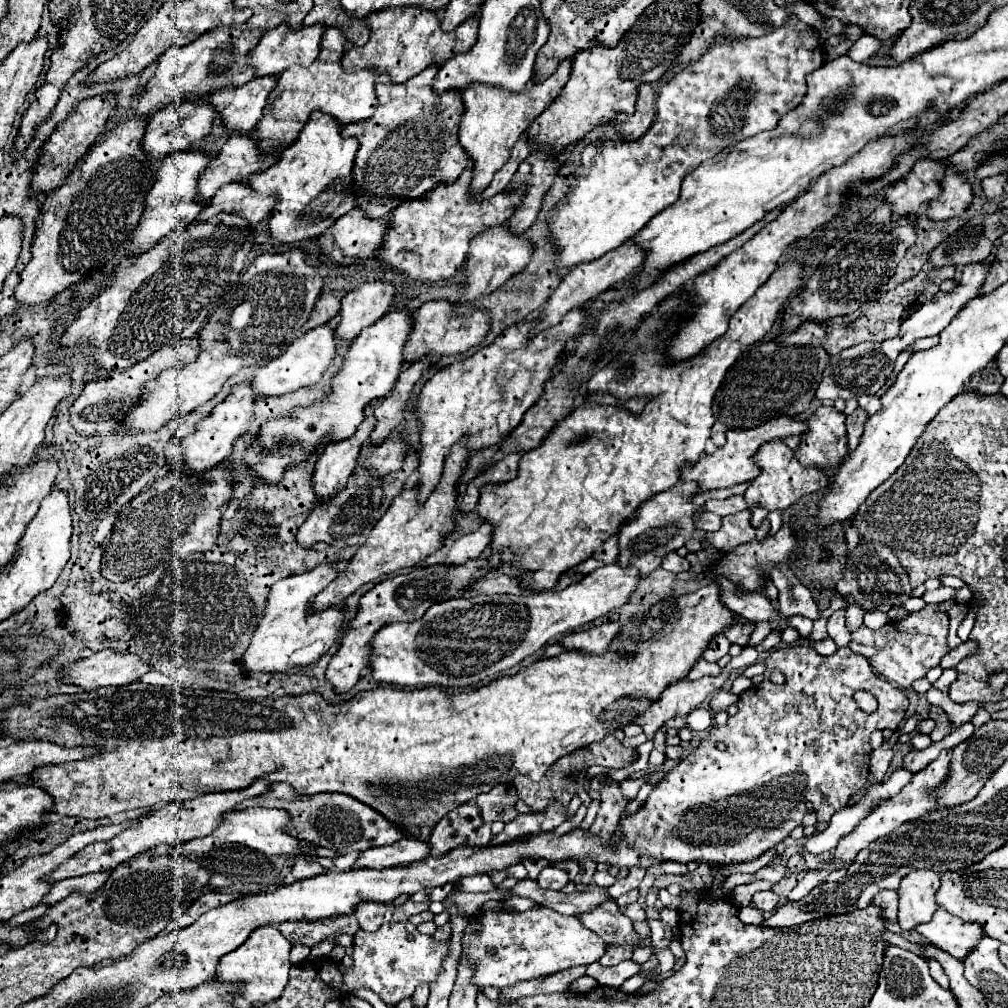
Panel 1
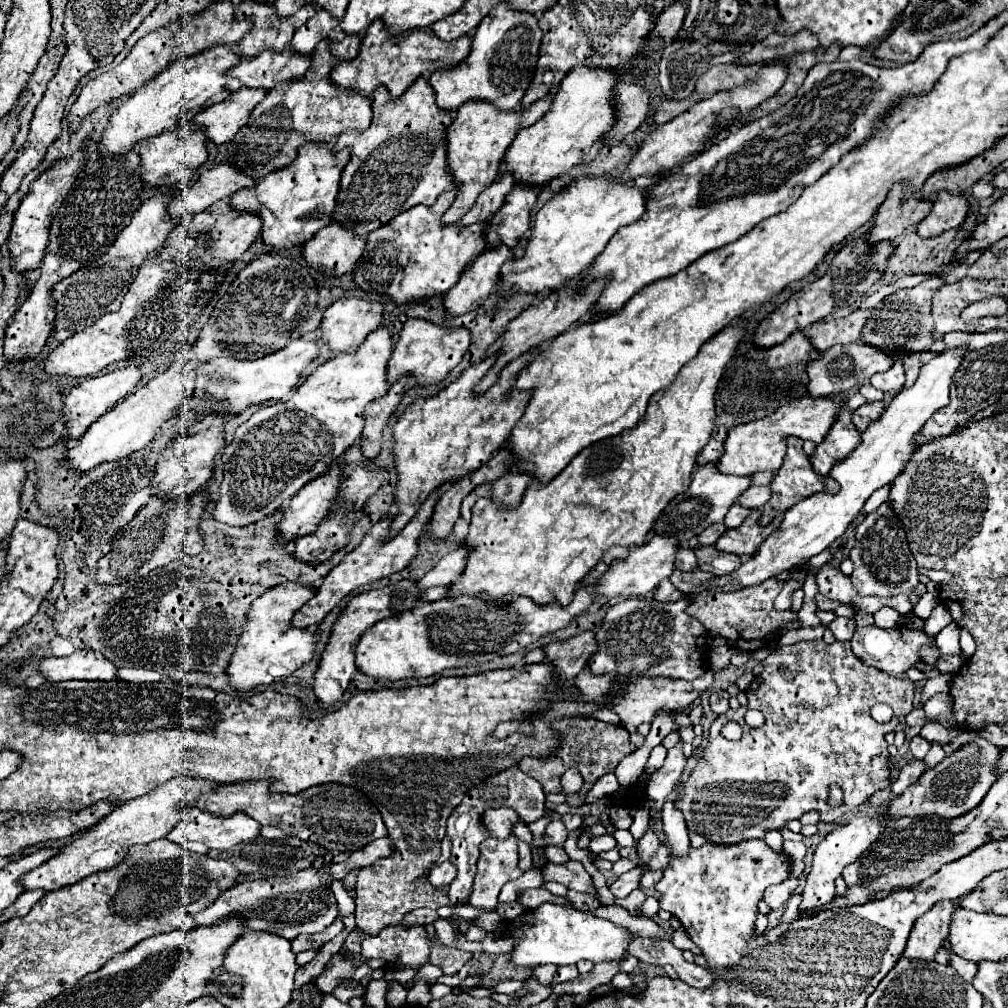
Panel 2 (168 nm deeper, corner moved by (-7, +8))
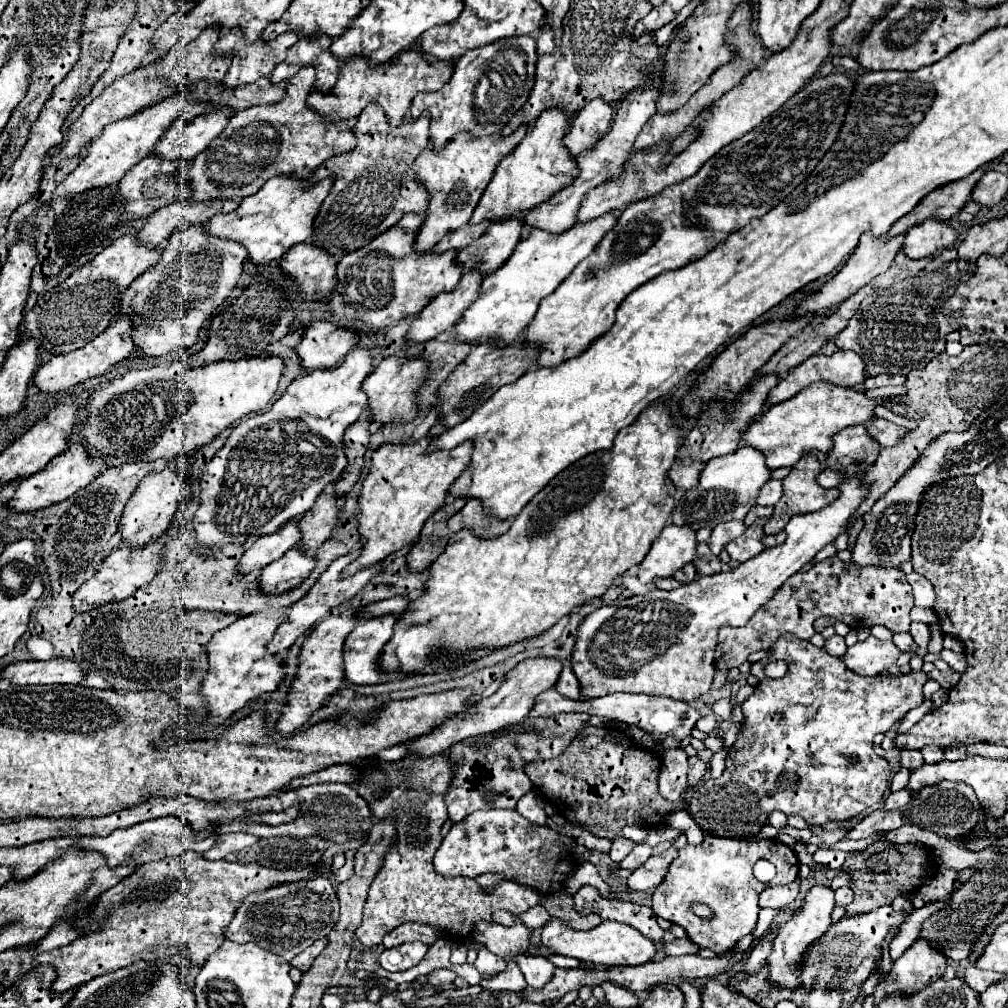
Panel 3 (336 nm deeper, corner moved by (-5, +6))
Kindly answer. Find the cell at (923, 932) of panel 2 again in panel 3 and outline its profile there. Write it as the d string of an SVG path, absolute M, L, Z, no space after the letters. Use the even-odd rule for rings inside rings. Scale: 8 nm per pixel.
M917 938L901 958L895 960L889 978L875 988L875 1004L887 992L917 992L943 976L947 960L927 938Z

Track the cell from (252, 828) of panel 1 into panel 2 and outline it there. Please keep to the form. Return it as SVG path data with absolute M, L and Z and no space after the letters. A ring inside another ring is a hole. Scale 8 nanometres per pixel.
M189 808L175 830L167 834L167 840L177 844L183 844L183 840L197 840L213 850L229 850L237 842L251 842L257 836L259 824L243 812L237 812L229 818L219 818L199 808Z

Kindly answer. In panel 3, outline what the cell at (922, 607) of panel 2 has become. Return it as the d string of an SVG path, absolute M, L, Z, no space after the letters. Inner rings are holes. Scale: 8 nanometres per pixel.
M911 622L911 630L909 632L913 634L915 644L919 646L917 654L923 656L927 652L925 646L927 646L927 640L929 640L929 624L925 624L925 622Z

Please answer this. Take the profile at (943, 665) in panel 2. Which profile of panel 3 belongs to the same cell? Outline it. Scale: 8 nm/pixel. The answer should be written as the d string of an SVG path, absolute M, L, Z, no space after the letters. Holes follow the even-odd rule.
M949 668L949 670L945 670L945 672L941 672L941 670L931 670L929 674L927 674L929 678L933 678L933 680L937 680L943 688L953 688L957 682L959 682L959 674L953 670L953 668Z

